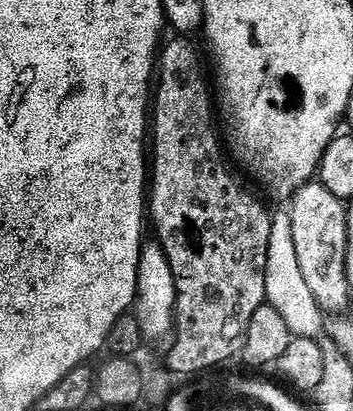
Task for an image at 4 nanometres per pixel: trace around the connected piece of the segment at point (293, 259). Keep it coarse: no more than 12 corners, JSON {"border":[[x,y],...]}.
{"border":[[287,209],[271,215],[267,305],[293,337],[321,339],[326,314],[300,265]]}

